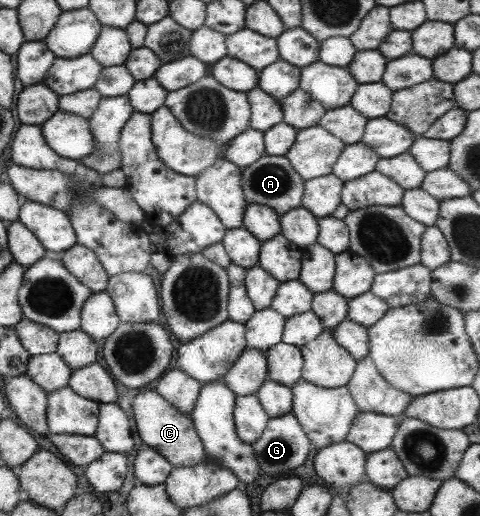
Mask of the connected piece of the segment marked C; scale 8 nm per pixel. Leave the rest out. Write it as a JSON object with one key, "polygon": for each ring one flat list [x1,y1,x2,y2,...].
{"polygon":[[144,389,144,393,136,394,132,401,132,412,142,445,156,450,169,464,176,468,190,467,208,460,189,416,178,412,154,390]]}

